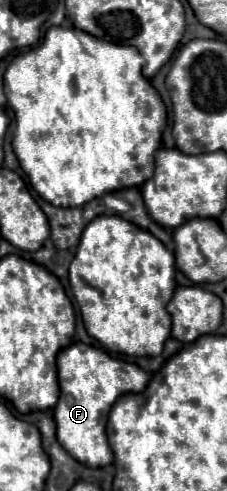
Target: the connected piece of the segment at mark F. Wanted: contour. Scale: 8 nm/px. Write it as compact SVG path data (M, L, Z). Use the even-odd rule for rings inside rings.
M73 342L57 354L57 372L61 396L53 408L57 422L57 440L65 444L65 450L81 464L87 466L107 466L113 462L113 452L107 442L105 426L107 416L115 400L129 392L143 392L149 374L137 364L109 356L103 348L87 346L83 342Z

